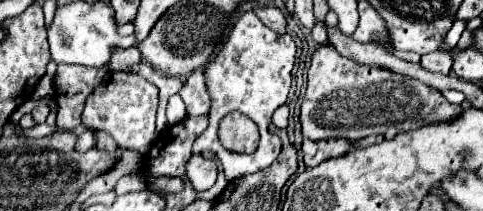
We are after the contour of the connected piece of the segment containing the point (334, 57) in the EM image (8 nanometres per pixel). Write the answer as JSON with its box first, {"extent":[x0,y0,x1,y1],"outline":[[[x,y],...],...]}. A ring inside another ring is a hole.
{"extent":[302,45,462,140],"outline":[[[321,45],[312,56],[308,68],[308,88],[302,100],[302,132],[308,140],[328,140],[338,138],[340,128],[354,126],[396,126],[398,132],[420,128],[422,124],[436,124],[454,120],[460,116],[462,108],[450,104],[436,88],[422,84],[420,80],[388,72],[386,68],[366,68],[364,64],[354,64],[339,53],[332,53]],[[380,84],[380,88],[366,88]]]}

